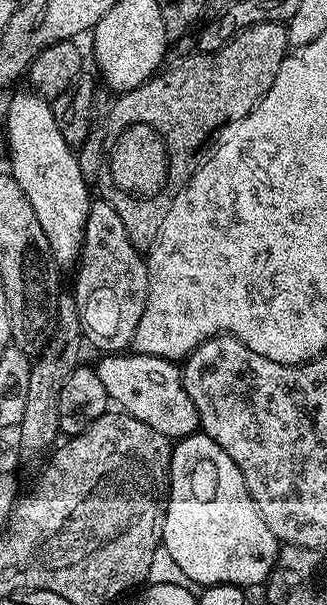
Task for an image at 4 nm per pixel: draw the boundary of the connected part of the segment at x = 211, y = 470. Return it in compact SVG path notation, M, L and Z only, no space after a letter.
M195 433L186 435L183 439L177 440L173 444L170 452L168 498L165 504L166 516L164 517L164 525L162 526L162 546L168 549L168 553L172 553L172 558L176 560L176 565L180 565L180 569L184 569L184 573L188 573L191 584L204 588L227 583L228 585L236 585L243 589L251 589L250 587L258 587L266 578L269 580L273 576L274 565L278 562L280 541L272 533L272 529L268 529L268 521L264 521L264 517L260 513L256 501L248 493L248 485L244 481L244 477L240 473L236 461L232 461L232 457L228 457L228 453L224 453L224 449L220 449L220 445L216 445L216 441L212 441L212 437Z

